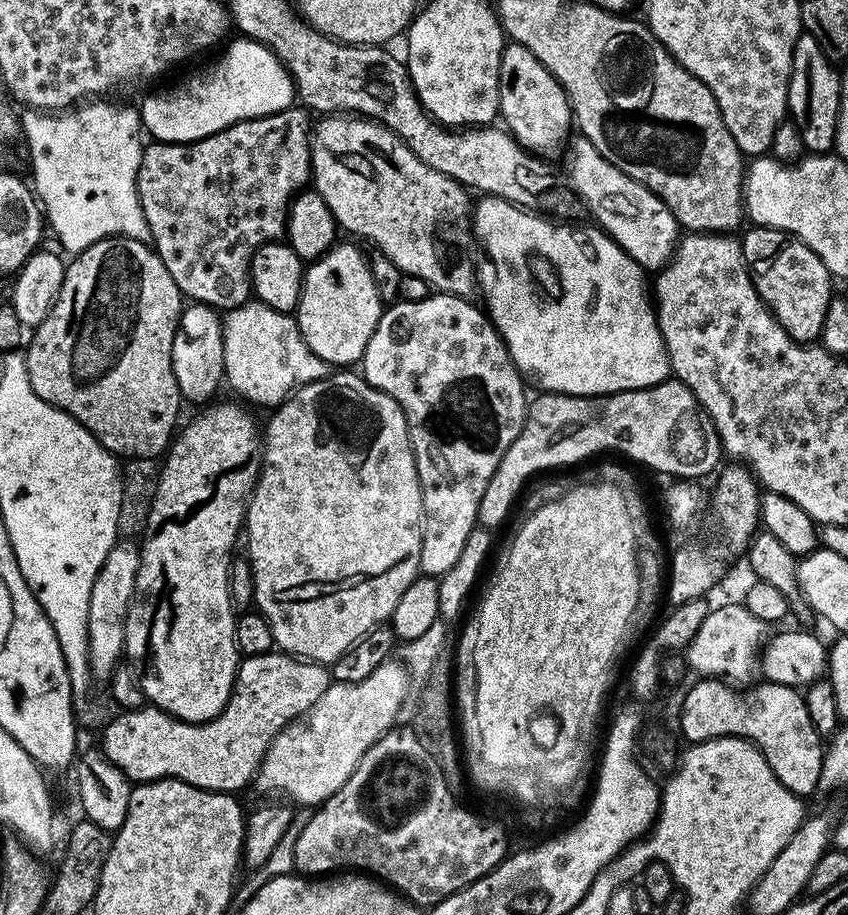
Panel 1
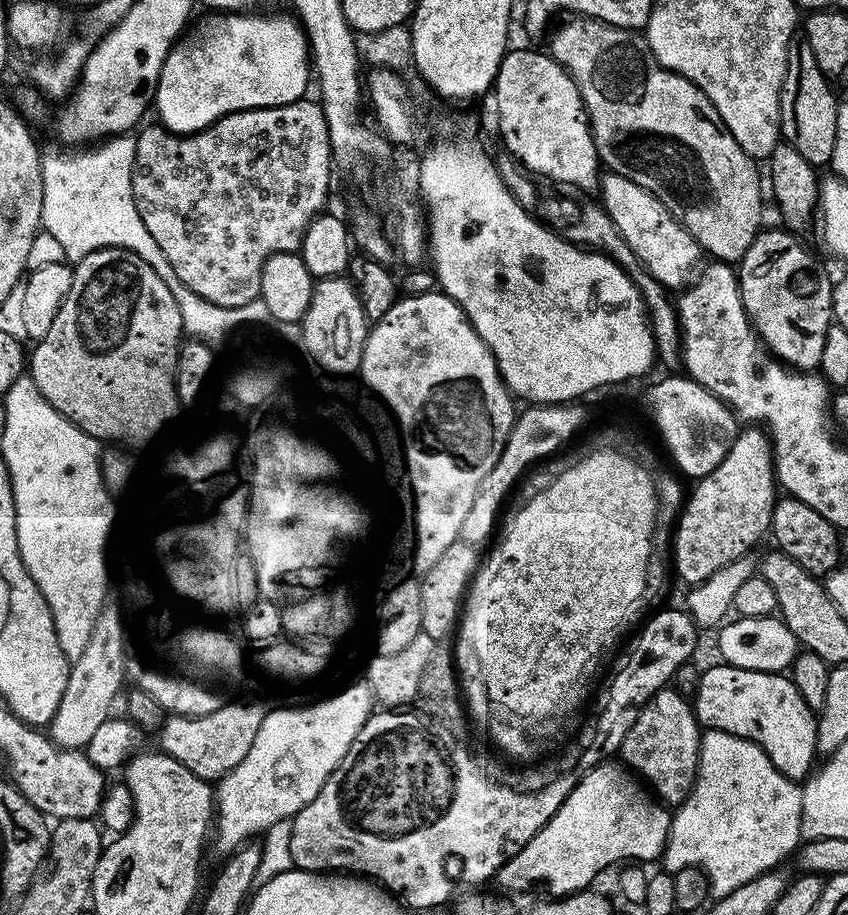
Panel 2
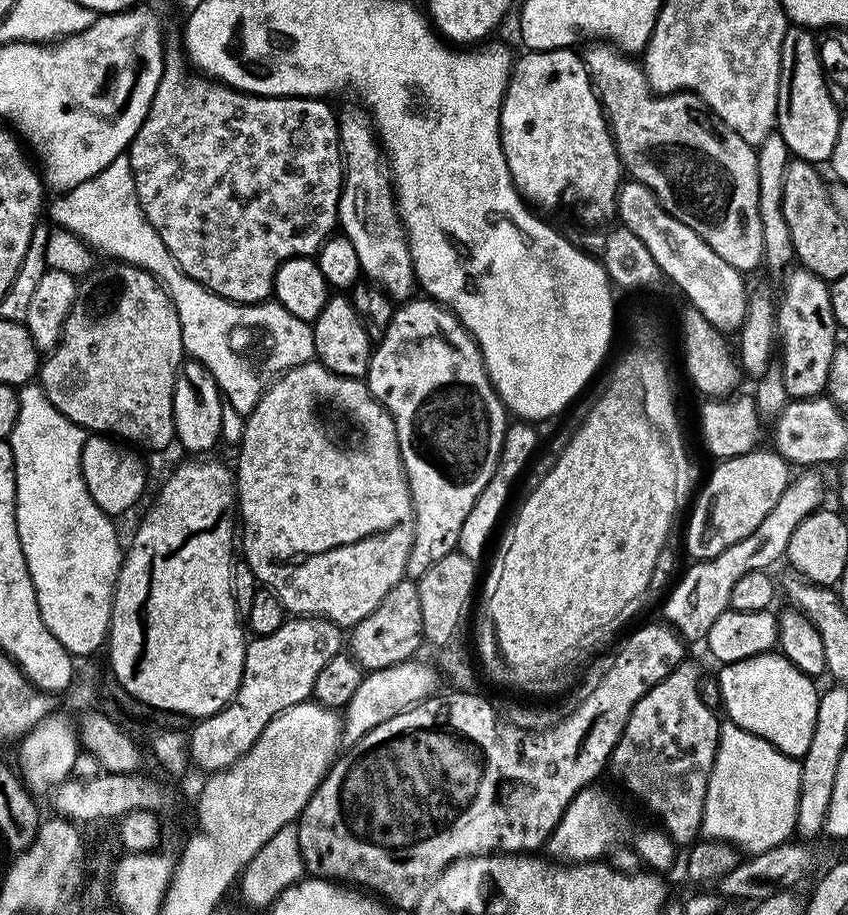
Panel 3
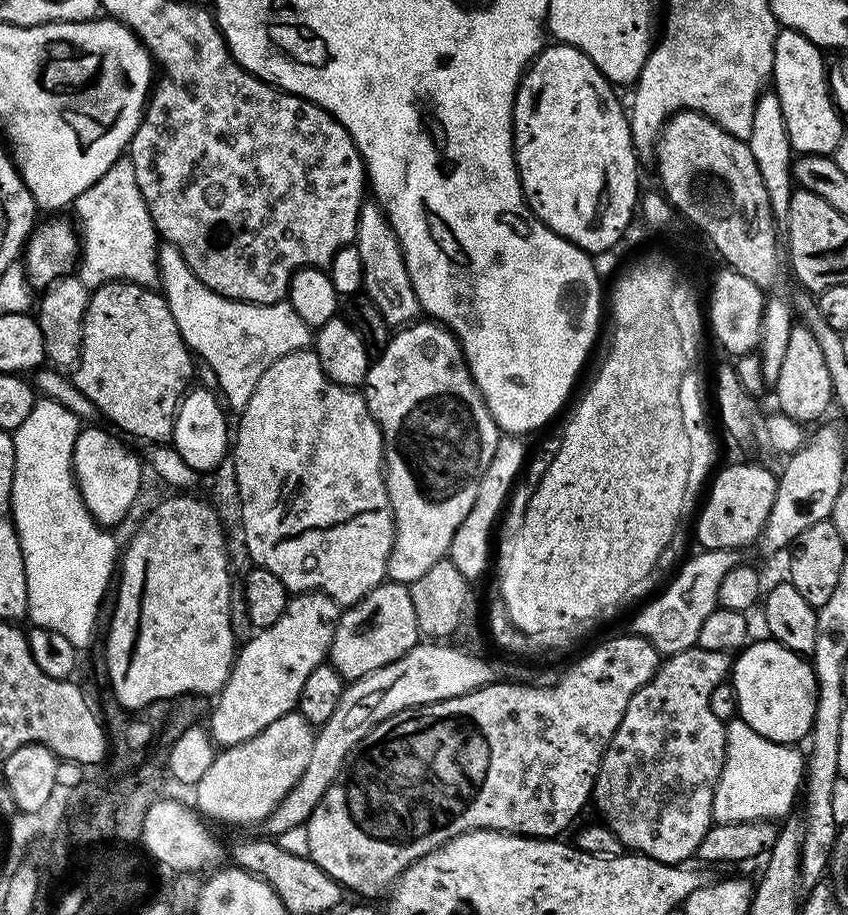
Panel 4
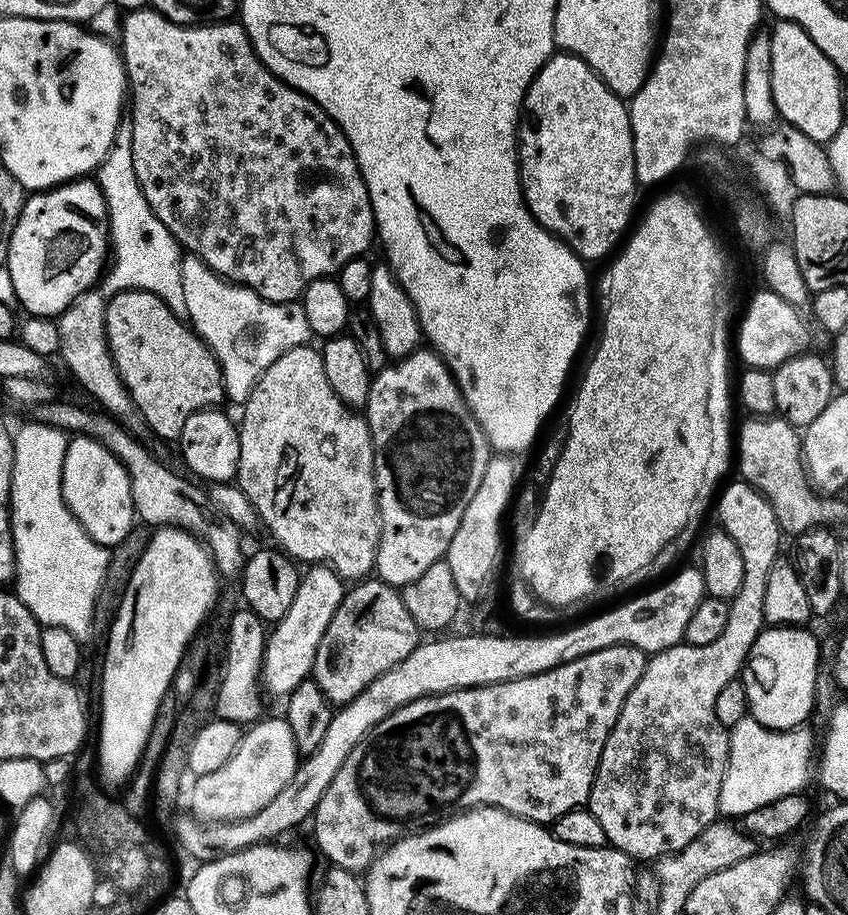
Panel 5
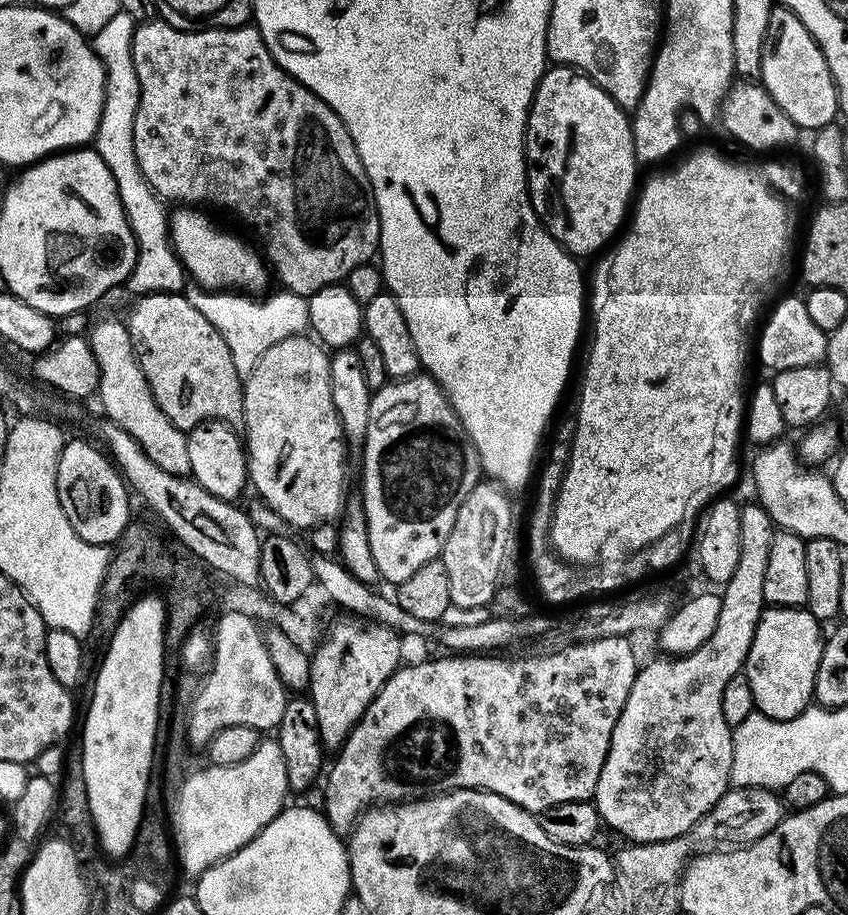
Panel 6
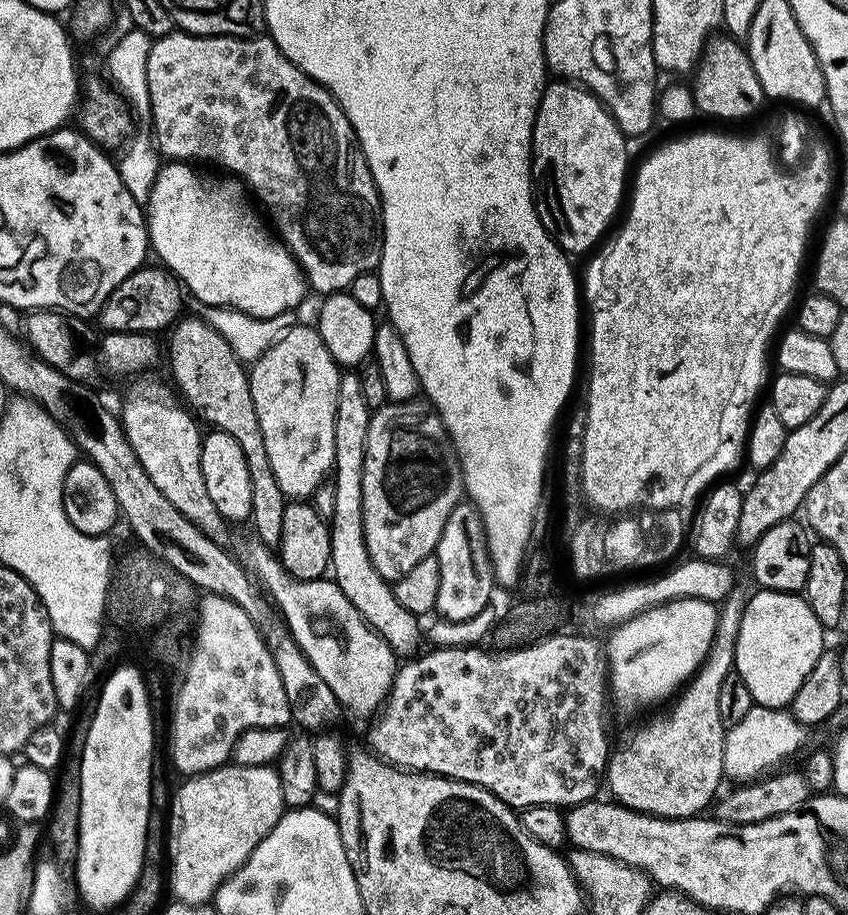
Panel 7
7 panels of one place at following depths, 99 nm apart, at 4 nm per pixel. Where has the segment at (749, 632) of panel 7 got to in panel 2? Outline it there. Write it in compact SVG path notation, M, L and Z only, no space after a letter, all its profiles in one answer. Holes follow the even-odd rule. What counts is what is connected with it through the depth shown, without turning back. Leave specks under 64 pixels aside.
M716 662L700 676L694 711L705 729L717 728L754 742L786 778L803 781L817 763L814 709L806 706L802 694L798 694L794 682L787 675L742 670L733 664Z

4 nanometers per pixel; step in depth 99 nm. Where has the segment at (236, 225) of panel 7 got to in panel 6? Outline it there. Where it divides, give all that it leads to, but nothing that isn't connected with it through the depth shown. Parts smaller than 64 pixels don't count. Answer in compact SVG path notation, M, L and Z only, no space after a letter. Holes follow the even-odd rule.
M180 206L180 207L177 207L177 208L175 209L175 211L176 211L176 213L173 211L173 212L171 213L171 216L170 216L170 235L171 235L171 238L172 238L172 249L174 249L174 251L176 251L176 256L178 257L178 259L180 259L181 264L183 264L185 273L187 273L187 275L188 275L189 277L191 277L191 279L192 279L192 276L193 276L193 278L196 279L196 280L193 280L193 281L195 281L195 283L196 283L197 285L199 285L199 287L201 287L201 288L203 288L203 289L205 289L205 290L239 290L241 293L244 293L244 294L260 294L260 293L263 293L263 292L265 291L265 289L263 290L263 288L267 286L268 280L270 281L270 272L269 272L269 269L268 269L267 267L265 267L265 265L262 263L261 257L258 255L258 252L257 252L257 256L258 256L258 257L256 257L256 252L255 252L255 250L252 249L250 245L248 245L248 244L243 244L243 242L240 241L239 238L236 237L234 233L232 233L232 232L223 232L222 229L220 229L220 228L215 228L215 226L212 225L212 220L211 220L211 218L208 217L208 216L203 216L203 214L200 213L200 212L203 212L203 211L200 211L200 210L193 210L191 207L188 207L188 206Z

